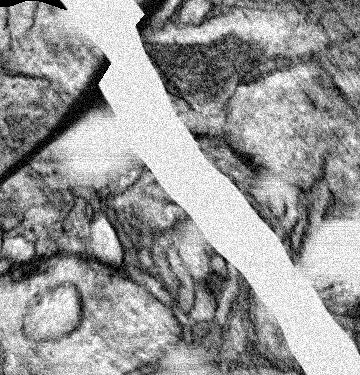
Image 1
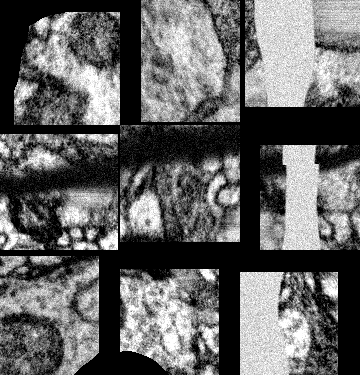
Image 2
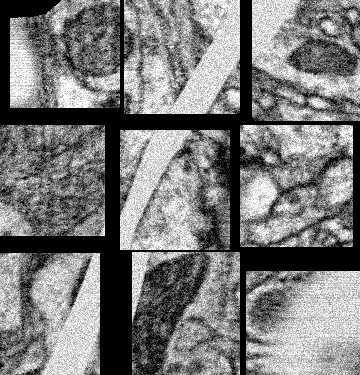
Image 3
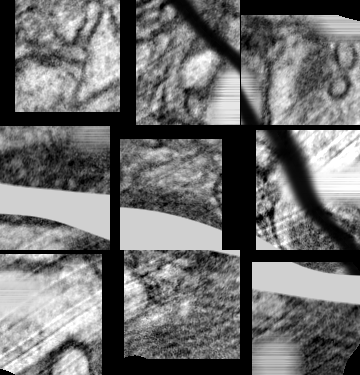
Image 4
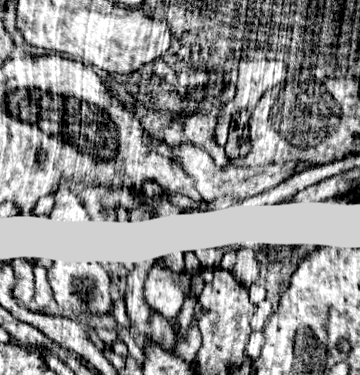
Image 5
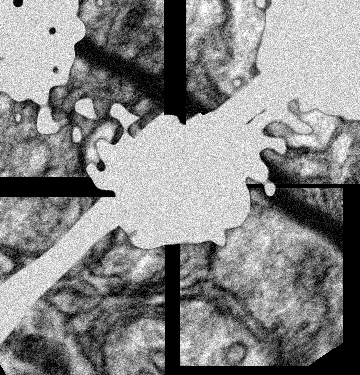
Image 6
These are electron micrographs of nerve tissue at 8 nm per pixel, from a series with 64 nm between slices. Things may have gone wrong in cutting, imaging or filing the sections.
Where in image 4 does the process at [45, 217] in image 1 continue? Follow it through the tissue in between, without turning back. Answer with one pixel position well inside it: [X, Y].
[161, 41]

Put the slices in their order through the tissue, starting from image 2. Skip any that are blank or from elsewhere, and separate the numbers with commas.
2, 1, 6, 4, 5, 3

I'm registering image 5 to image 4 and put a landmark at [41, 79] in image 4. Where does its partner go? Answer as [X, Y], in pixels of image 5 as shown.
[13, 183]

